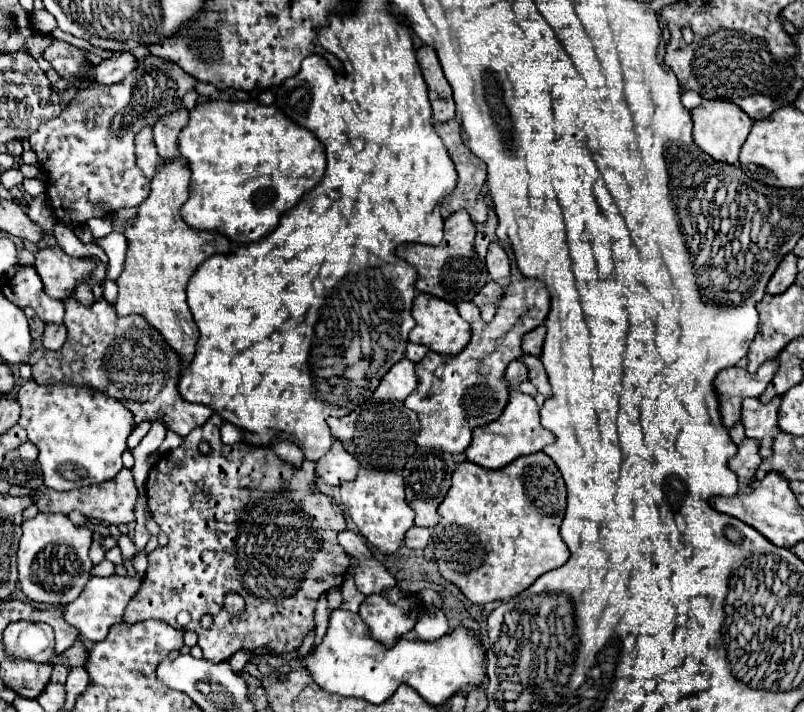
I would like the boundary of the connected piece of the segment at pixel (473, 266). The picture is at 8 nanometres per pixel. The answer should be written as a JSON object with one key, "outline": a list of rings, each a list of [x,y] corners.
{"outline":[[[459,210],[447,218],[445,238],[439,246],[401,244],[397,248],[397,256],[405,258],[411,266],[415,266],[419,270],[419,278],[415,282],[415,288],[419,292],[443,298],[451,304],[459,304],[463,300],[471,300],[489,282],[487,268],[479,260],[473,240],[475,240],[475,224],[471,222],[467,212]]]}

